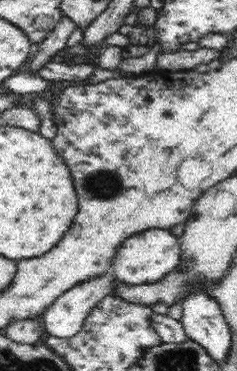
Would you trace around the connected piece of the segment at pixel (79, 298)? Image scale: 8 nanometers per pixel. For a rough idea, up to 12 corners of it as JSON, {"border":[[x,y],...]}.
{"border":[[112,273],[58,297],[40,317],[45,333],[74,337],[112,296]]}

